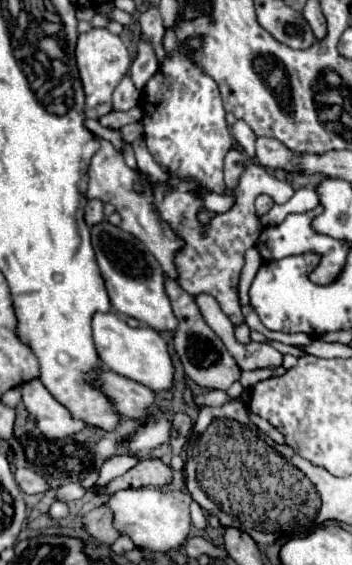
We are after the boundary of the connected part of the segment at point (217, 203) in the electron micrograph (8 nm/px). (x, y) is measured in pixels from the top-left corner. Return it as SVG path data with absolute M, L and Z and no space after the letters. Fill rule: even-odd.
M203 189L203 203L205 203L205 209L207 211L213 211L213 213L223 213L223 211L229 211L231 205L233 205L233 195L231 193L211 193L211 191L205 191Z

